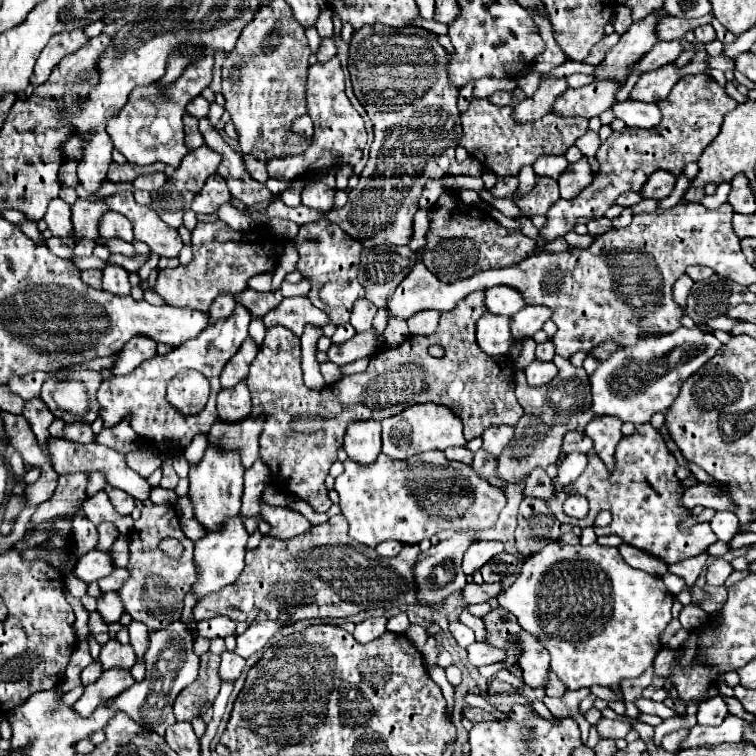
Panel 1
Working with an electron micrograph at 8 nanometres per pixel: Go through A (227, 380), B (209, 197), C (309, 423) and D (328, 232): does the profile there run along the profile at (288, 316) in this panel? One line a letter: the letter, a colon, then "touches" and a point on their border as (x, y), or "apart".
A: apart
B: apart
C: touches (282, 326)
D: touches (319, 308)

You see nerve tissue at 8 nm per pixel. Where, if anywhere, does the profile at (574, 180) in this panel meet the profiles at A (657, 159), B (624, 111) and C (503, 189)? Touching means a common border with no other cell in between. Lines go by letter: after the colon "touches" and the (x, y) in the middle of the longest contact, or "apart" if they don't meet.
A: touches (580, 191)
B: apart
C: apart

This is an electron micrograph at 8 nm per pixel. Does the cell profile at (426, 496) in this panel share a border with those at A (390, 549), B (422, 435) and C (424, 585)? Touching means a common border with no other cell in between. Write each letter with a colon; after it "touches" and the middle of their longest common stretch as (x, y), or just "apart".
A: touches (391, 539)
B: touches (414, 457)
C: touches (461, 531)

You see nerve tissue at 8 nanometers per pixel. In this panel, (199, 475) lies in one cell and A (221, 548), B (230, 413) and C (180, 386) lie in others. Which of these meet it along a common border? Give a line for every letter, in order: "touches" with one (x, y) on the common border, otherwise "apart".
A: touches (223, 525)
B: apart
C: apart

